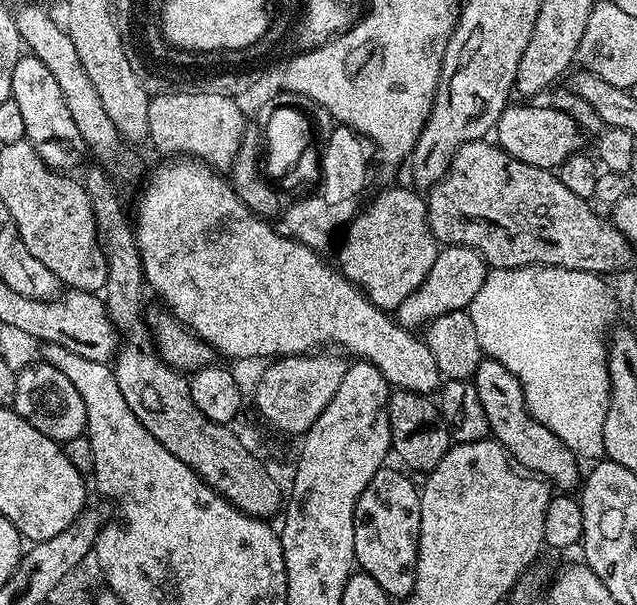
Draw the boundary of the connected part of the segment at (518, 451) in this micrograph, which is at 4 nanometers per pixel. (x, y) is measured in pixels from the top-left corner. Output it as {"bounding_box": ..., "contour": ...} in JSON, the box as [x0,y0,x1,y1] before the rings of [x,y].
{"bounding_box":[472,358,580,489],"contour":[[[483,358],[472,379],[476,394],[480,394],[480,406],[484,406],[484,414],[488,414],[490,436],[506,449],[511,461],[525,471],[541,476],[555,489],[577,489],[580,484],[579,457],[574,455],[571,448],[564,446],[564,442],[560,442],[560,438],[556,438],[556,434],[552,434],[548,426],[544,426],[527,412],[524,390],[508,370],[508,366],[500,366],[500,362]]]}

